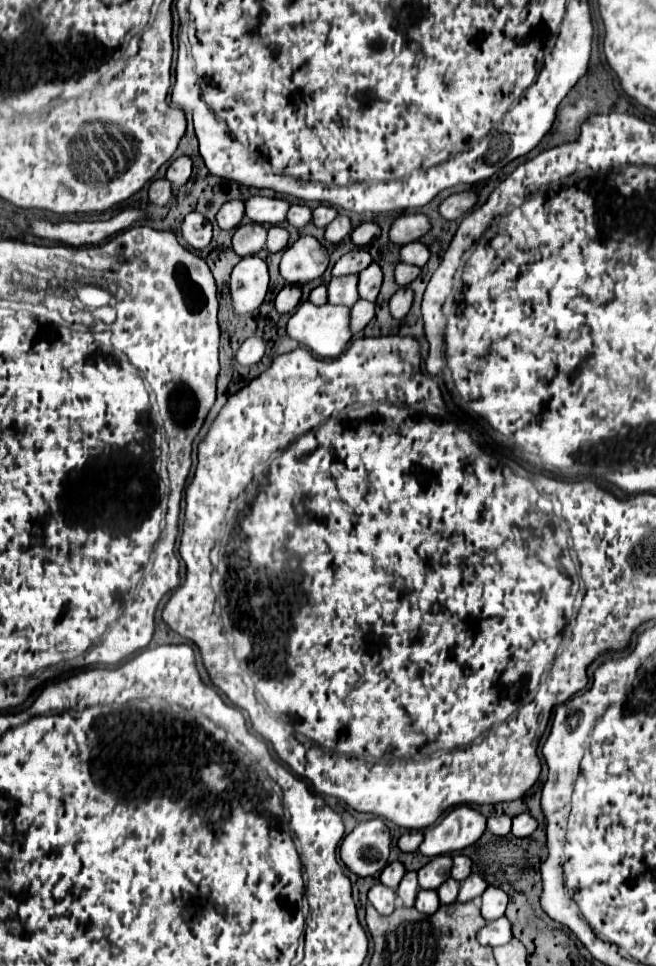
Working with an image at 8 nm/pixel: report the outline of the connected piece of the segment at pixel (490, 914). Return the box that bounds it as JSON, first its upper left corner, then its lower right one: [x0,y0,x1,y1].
[481,887,507,921]

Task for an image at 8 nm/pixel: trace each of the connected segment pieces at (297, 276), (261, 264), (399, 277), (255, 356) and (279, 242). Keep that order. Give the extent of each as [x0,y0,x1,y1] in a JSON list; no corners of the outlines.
[[279,237,327,285],[229,257,269,317],[395,263,419,287],[235,337,265,367],[265,227,289,253]]

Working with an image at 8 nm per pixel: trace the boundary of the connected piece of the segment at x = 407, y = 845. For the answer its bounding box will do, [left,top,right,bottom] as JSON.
[399,831,423,851]

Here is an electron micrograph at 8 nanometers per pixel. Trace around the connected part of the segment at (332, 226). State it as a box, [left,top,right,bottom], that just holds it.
[325,213,351,245]

